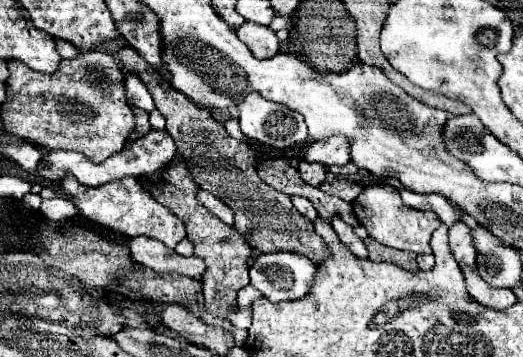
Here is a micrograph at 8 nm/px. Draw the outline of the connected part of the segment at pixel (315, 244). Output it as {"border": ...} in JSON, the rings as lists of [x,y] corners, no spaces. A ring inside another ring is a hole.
{"border":[[[120,47],[116,59],[126,73],[140,77],[140,81],[148,87],[150,95],[154,97],[156,109],[166,119],[166,131],[176,141],[176,149],[184,157],[192,179],[198,187],[220,197],[234,211],[238,219],[238,223],[234,223],[234,229],[244,237],[244,241],[248,241],[250,247],[258,249],[260,253],[298,253],[302,257],[308,257],[314,265],[324,263],[324,259],[330,255],[326,243],[314,231],[312,221],[308,221],[294,209],[288,195],[272,189],[256,175],[254,165],[262,157],[250,143],[230,137],[224,125],[212,121],[212,117],[208,117],[202,107],[192,103],[184,93],[176,91],[170,81],[164,79],[162,73],[154,71],[148,63],[144,63],[144,59],[132,47]]]}

